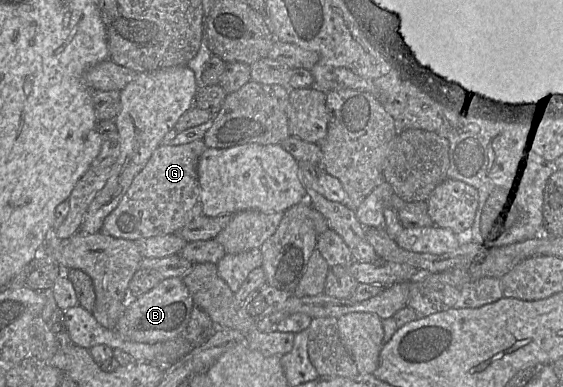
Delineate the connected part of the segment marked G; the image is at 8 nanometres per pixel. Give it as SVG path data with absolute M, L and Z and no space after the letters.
M203 139L181 145L160 145L134 177L118 206L105 218L100 232L134 241L175 233L200 216L197 166L206 149Z

